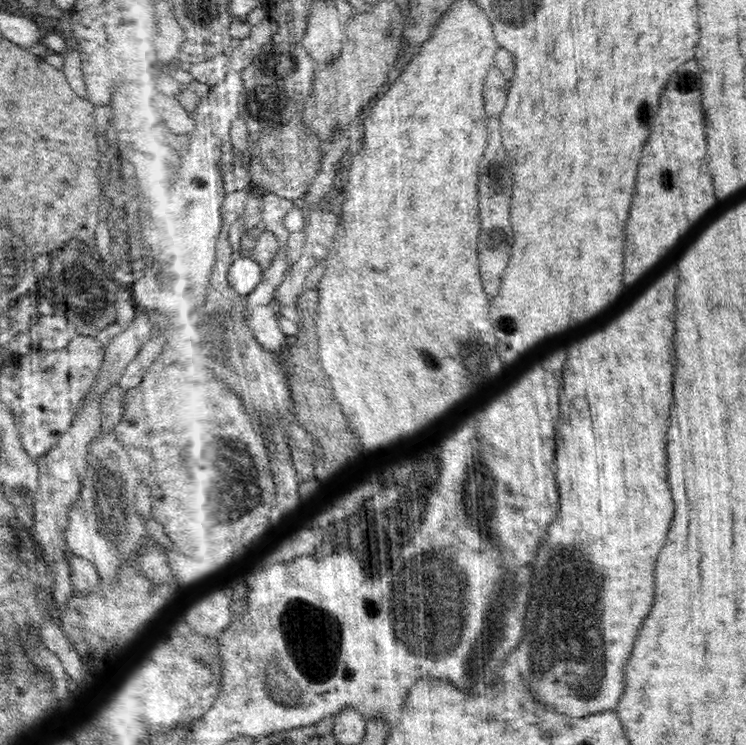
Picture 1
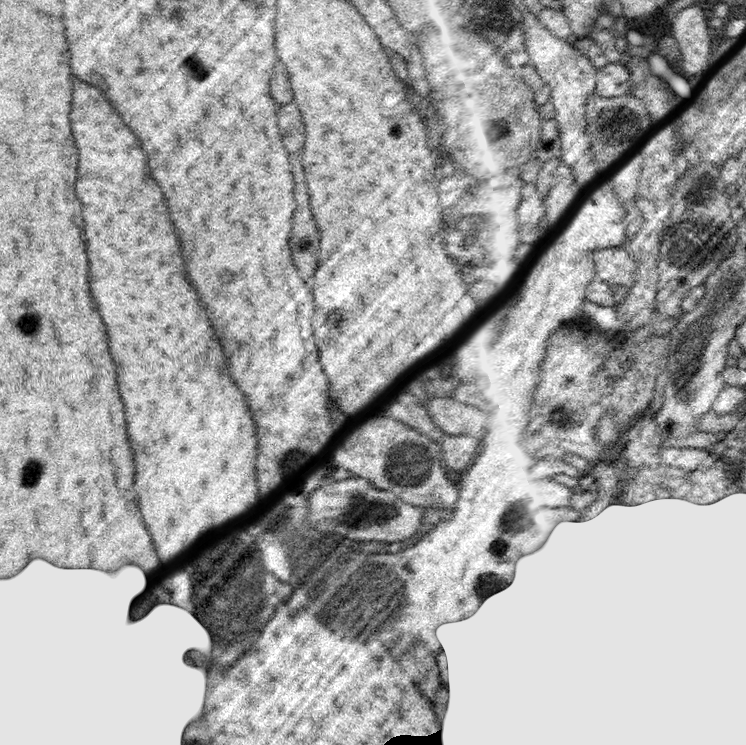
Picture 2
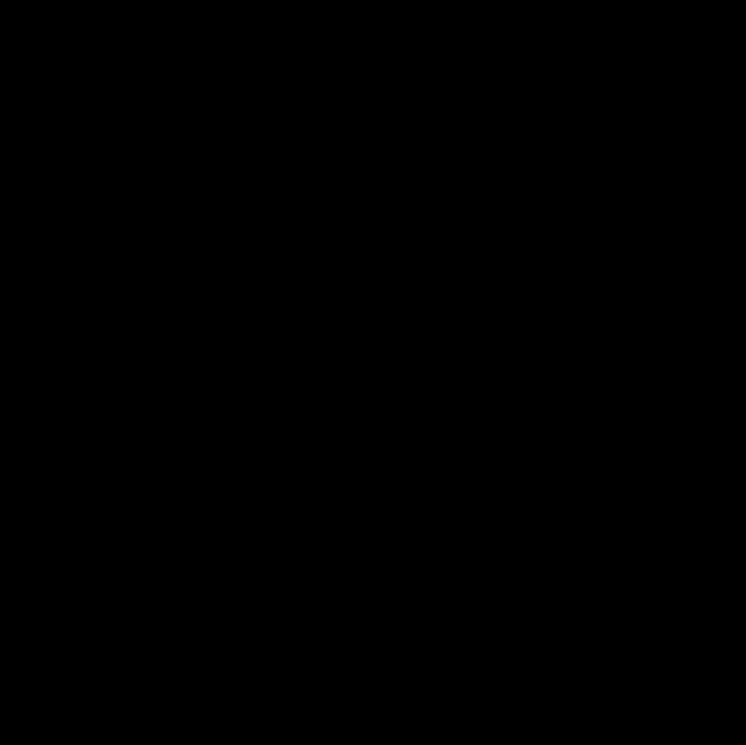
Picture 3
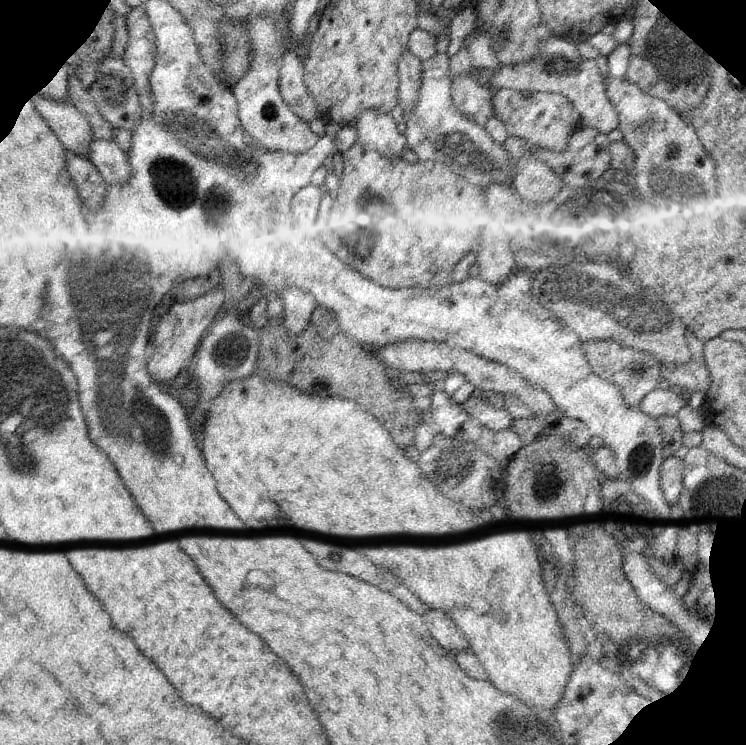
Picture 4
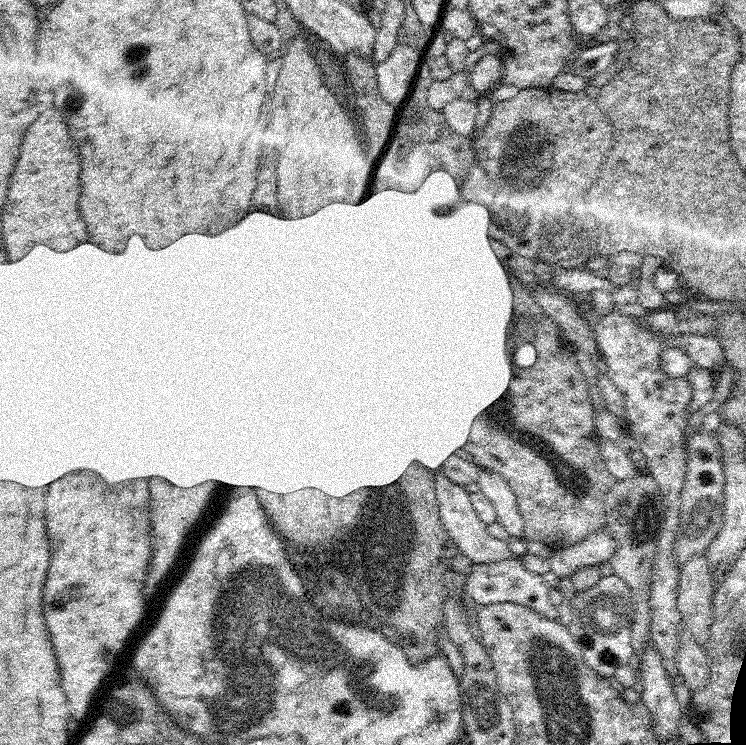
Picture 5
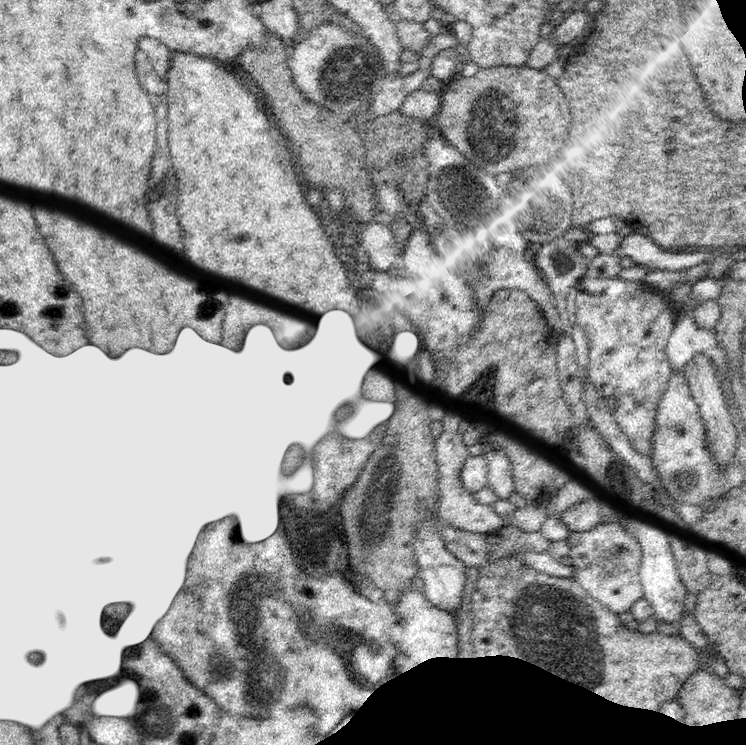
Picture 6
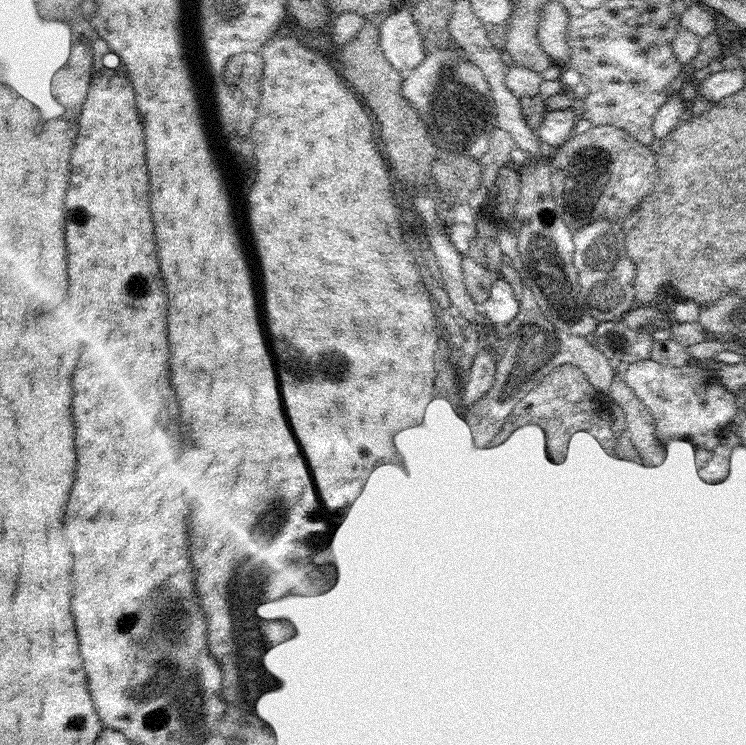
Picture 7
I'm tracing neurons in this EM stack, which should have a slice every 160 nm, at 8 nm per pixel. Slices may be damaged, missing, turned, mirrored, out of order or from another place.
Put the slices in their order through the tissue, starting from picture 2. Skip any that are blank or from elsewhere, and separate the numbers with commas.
2, 4, 1, 7, 6, 5

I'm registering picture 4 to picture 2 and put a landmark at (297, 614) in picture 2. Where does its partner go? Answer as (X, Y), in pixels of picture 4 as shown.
(62, 325)

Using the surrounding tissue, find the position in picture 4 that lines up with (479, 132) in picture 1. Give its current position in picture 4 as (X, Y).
(433, 597)

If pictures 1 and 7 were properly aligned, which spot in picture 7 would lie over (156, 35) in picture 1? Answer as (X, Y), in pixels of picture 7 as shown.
(588, 44)

